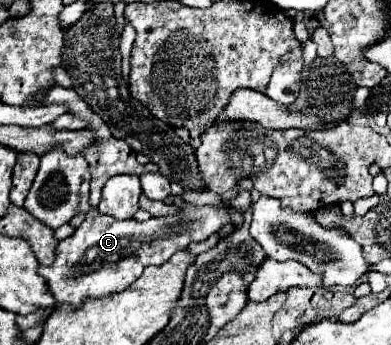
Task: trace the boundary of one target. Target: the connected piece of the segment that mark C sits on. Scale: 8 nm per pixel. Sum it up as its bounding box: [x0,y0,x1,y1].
[38,190,252,306]

